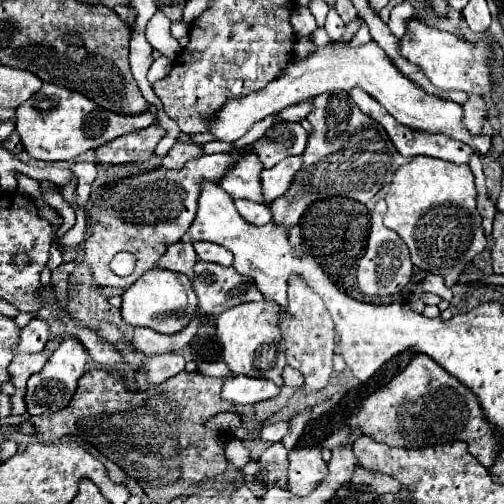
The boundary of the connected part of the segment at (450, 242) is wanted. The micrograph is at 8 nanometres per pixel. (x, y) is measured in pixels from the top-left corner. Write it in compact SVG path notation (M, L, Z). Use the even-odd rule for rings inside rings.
M414 156L408 164L400 166L394 172L390 190L386 194L388 212L384 216L384 224L398 232L400 238L408 244L412 264L428 274L438 274L444 278L446 286L454 286L476 254L486 248L486 236L480 226L480 214L476 210L476 184L474 174L468 164L444 162L428 156Z

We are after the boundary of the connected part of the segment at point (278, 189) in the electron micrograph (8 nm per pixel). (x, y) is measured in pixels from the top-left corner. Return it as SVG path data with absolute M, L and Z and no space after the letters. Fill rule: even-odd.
M288 156L282 162L278 162L274 168L262 170L260 188L264 202L274 202L278 196L282 196L288 190L294 172L298 172L300 166L302 166L302 156Z

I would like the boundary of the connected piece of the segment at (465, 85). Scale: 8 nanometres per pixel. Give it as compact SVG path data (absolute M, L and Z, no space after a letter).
M410 18L410 20L406 20L406 34L400 38L398 52L412 66L422 70L424 76L442 92L462 90L466 94L484 96L492 88L492 78L490 78L490 70L488 70L488 60L492 60L492 52L490 52L490 42L486 42L486 40L480 40L476 46L450 32L440 32L424 22Z

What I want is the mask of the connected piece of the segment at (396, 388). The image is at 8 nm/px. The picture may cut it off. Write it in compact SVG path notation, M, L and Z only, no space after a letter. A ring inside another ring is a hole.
M418 354L386 386L364 398L358 412L348 418L348 426L360 428L362 436L376 442L400 448L424 448L462 440L482 466L488 468L488 462L492 462L492 434L484 426L476 396L426 354Z

